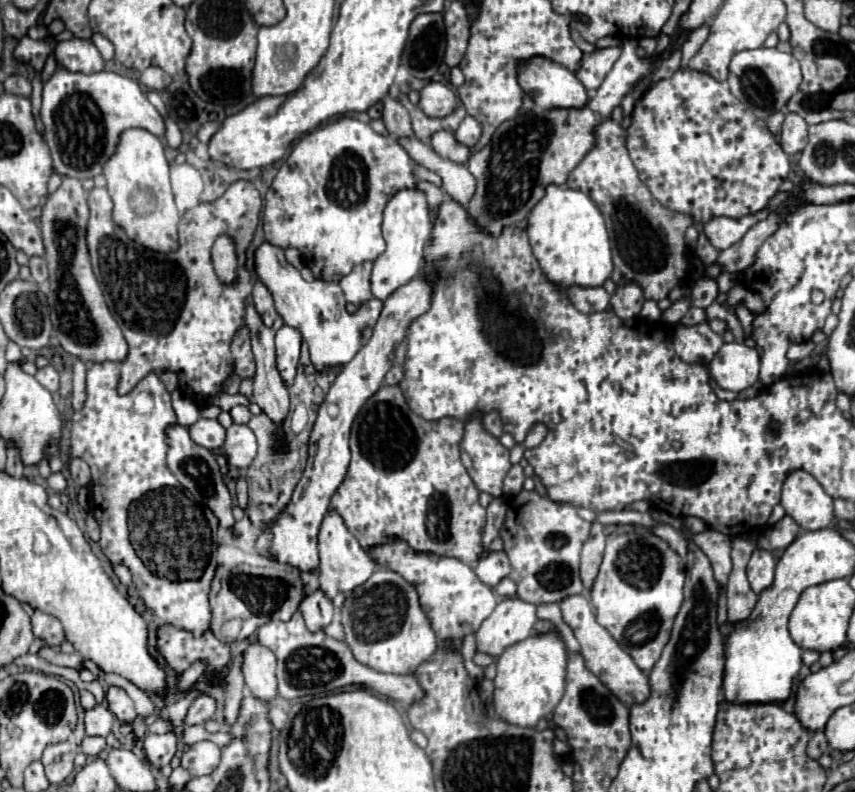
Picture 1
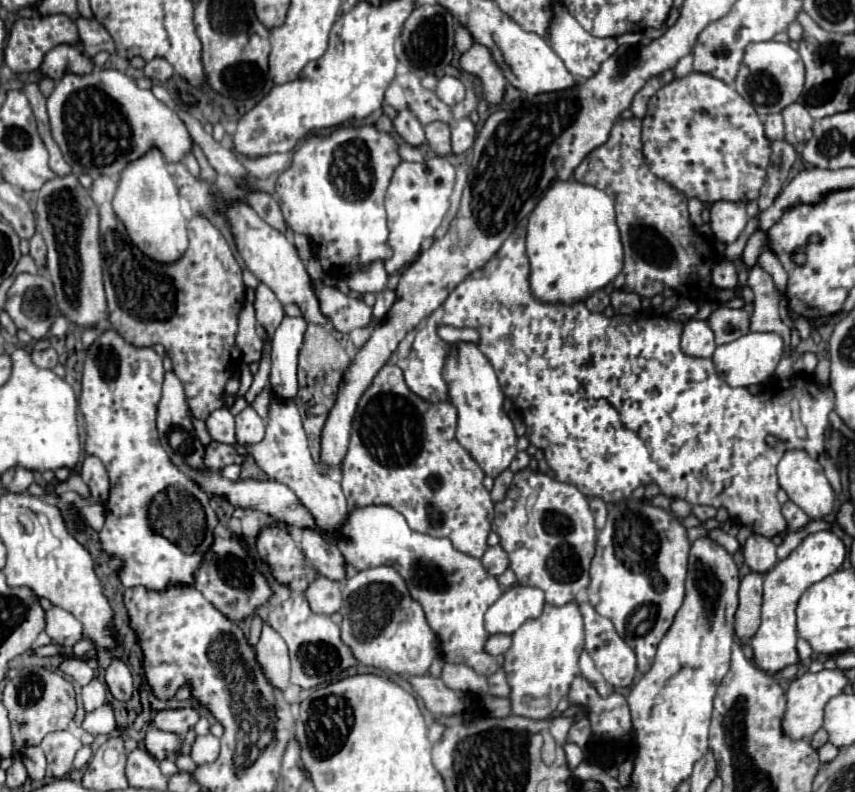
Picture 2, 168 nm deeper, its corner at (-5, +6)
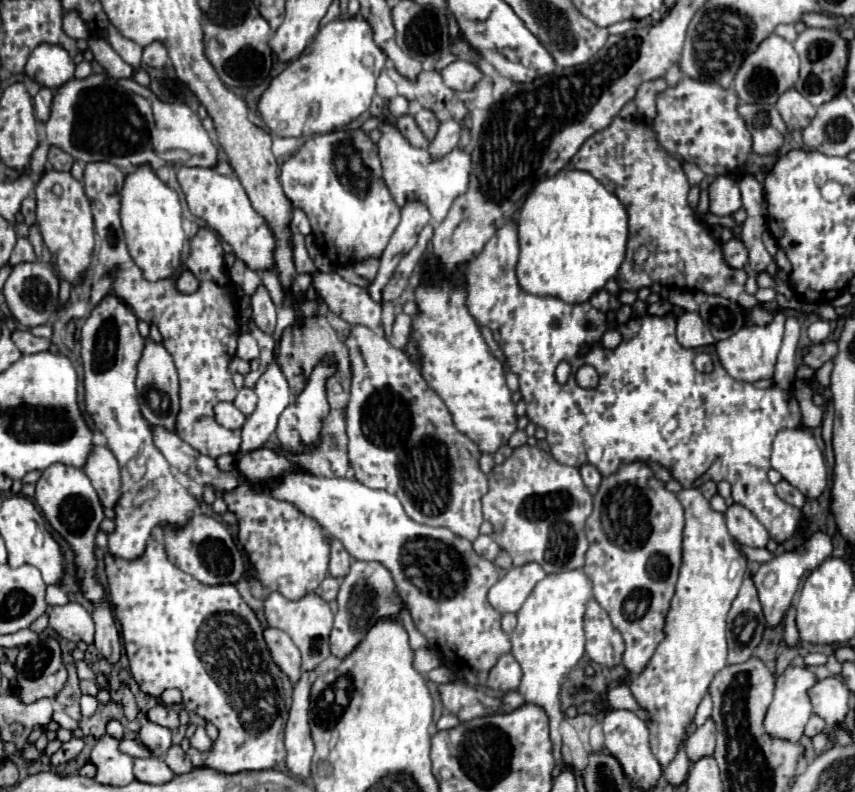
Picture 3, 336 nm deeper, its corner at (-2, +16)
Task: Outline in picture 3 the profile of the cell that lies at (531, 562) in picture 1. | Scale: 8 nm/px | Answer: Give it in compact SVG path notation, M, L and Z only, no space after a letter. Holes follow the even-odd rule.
M538 446L516 448L488 474L490 490L482 496L484 518L494 526L492 538L506 550L514 566L538 562L546 574L584 566L588 540L584 522L592 512L592 496L584 488L578 468L564 466Z

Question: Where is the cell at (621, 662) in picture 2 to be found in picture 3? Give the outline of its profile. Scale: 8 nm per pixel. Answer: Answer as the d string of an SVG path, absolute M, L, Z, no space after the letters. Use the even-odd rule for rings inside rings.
M596 600L588 602L584 614L584 634L586 634L586 656L606 668L620 664L624 652L624 640L620 632L612 626L610 616L600 608Z

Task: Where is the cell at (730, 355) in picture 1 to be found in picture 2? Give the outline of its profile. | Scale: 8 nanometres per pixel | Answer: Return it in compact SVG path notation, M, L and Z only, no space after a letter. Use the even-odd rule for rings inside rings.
M745 334L743 338L737 338L735 342L717 346L713 354L713 364L719 374L729 386L751 386L759 384L775 374L775 368L783 354L783 340L779 334Z

